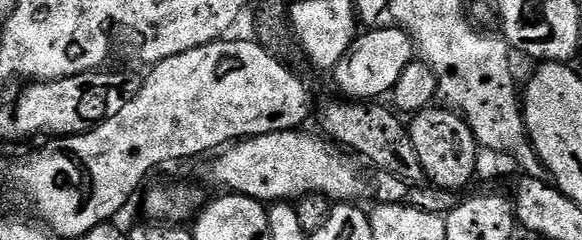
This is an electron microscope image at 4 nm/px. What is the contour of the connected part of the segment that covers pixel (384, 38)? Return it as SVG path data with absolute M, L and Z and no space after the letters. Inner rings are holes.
M373 26L362 31L353 41L352 48L332 69L331 76L342 92L342 97L350 101L377 102L393 91L399 74L415 59L415 45L412 36L403 28L396 26Z

